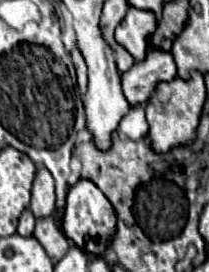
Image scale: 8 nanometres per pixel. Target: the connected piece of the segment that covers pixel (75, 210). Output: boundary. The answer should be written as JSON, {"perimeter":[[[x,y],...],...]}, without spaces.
{"perimeter":[[[81,178],[75,186],[69,186],[63,216],[63,232],[69,240],[73,240],[81,250],[85,250],[91,256],[101,256],[107,250],[107,240],[115,232],[115,212],[105,194],[91,180]]]}

